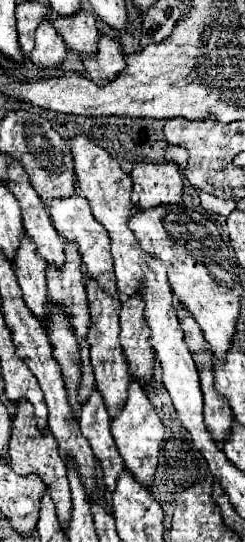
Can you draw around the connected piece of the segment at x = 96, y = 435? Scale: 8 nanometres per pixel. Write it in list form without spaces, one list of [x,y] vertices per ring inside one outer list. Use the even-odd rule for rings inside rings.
[[[95,390],[89,398],[89,402],[81,408],[81,416],[79,416],[79,426],[83,436],[89,440],[101,470],[103,470],[103,482],[105,482],[105,490],[113,492],[115,484],[119,480],[119,476],[123,474],[125,466],[123,460],[115,448],[111,430],[109,430],[109,416],[107,416],[107,408],[103,406],[103,398],[101,394]]]

